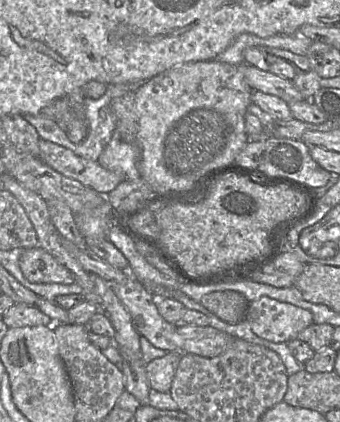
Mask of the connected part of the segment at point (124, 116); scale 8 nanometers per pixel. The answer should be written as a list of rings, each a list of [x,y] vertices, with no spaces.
[[[195,61],[176,64],[147,80],[136,91],[114,99],[112,111],[116,117],[117,133],[120,133],[124,139],[134,141],[140,150],[139,171],[141,178],[151,186],[154,193],[158,193],[169,189],[189,188],[207,171],[236,160],[237,155],[248,142],[248,135],[245,131],[245,115],[248,112],[248,106],[252,103],[251,95],[252,89],[245,79],[243,64],[232,65],[220,61]]]

